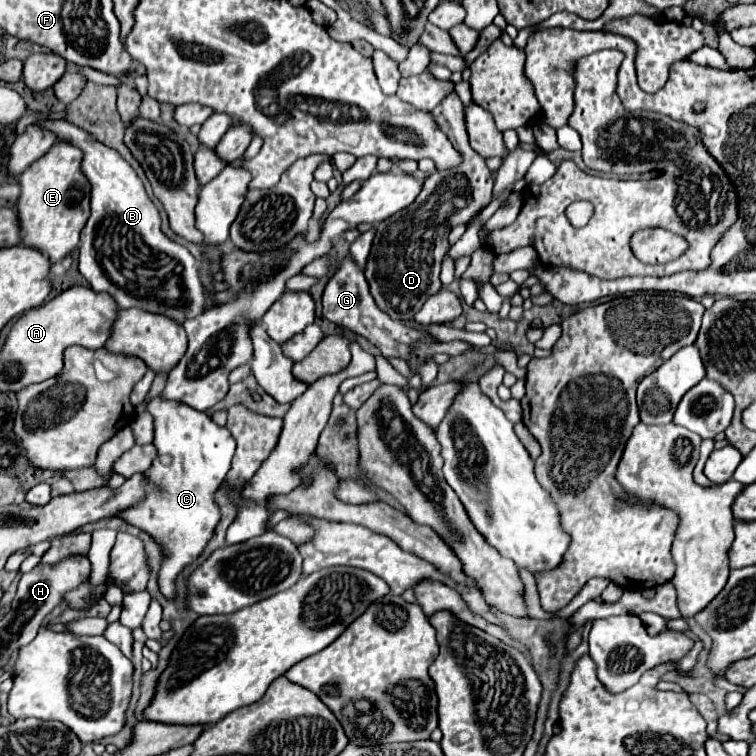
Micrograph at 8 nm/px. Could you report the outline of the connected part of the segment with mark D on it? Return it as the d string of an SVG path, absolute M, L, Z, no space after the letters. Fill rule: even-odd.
M456 92L444 96L444 100L432 110L432 118L438 128L448 136L452 146L462 152L464 162L458 170L434 172L426 178L422 192L406 210L386 218L378 224L374 246L366 264L366 280L378 308L394 320L408 320L422 308L428 296L436 294L442 288L440 282L440 264L446 254L448 234L456 224L468 224L480 210L490 204L494 176L486 168L484 158L478 156L470 144L464 126L464 106Z

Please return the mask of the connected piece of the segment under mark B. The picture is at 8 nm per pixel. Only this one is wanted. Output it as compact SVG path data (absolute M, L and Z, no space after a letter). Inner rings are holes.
M42 118L36 126L56 134L58 142L68 142L84 152L82 174L92 186L90 218L80 236L80 272L94 292L106 292L118 308L138 306L156 314L166 314L176 322L194 318L206 306L202 280L194 256L160 230L160 214L148 198L134 168L110 146L96 140L84 128L66 118Z

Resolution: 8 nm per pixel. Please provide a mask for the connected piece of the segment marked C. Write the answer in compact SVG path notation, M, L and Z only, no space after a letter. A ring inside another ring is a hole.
M154 396L146 404L146 410L154 416L154 446L158 448L158 456L144 472L150 480L146 500L120 516L132 526L152 534L164 546L166 560L162 562L158 584L162 594L172 598L178 572L200 556L220 520L220 510L214 504L214 492L230 470L236 442L228 428L218 426L206 412L200 412L180 400ZM160 456L170 456L170 464L164 464Z

